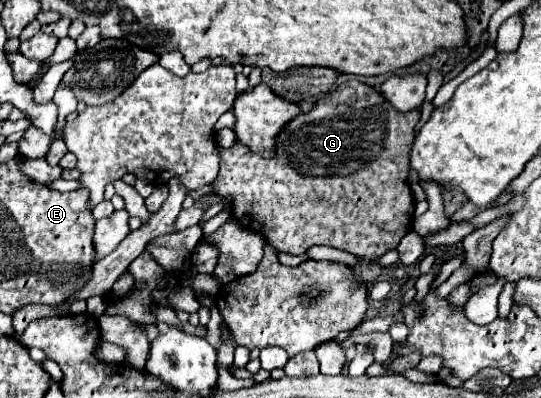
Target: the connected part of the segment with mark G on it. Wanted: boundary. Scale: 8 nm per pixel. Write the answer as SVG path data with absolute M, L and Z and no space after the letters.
M346 81L336 91L316 101L308 113L296 115L276 137L276 155L262 159L242 143L218 149L220 173L212 183L214 193L230 197L232 217L248 231L258 231L278 251L302 255L312 245L328 245L360 255L364 261L354 267L358 281L374 283L382 267L374 263L380 255L396 249L408 233L414 205L408 187L408 153L414 141L414 127L420 121L420 109L400 113L362 81Z

